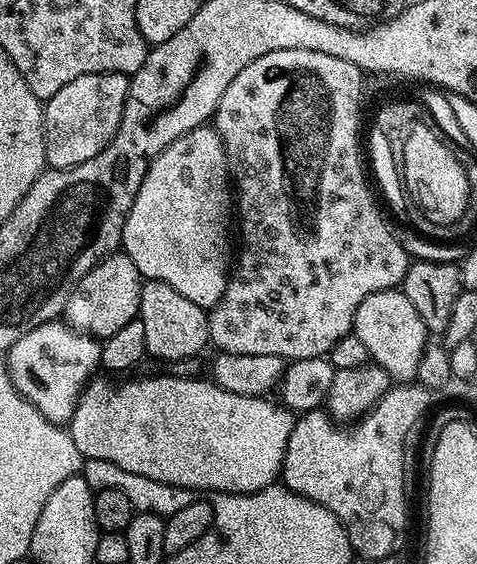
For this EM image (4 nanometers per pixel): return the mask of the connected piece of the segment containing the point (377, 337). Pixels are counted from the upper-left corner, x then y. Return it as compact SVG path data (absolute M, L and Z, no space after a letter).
M400 289L381 291L364 297L356 309L352 334L364 341L370 359L390 374L391 380L410 381L417 376L421 357L428 342L428 332L420 313Z

